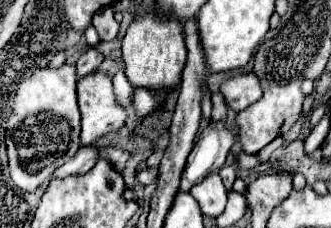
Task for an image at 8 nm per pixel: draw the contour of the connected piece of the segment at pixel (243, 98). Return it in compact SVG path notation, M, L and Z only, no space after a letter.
M243 73L243 75L227 79L221 85L221 93L223 93L227 105L237 113L243 111L245 107L253 105L255 101L259 101L263 95L261 83L255 77L255 73Z

